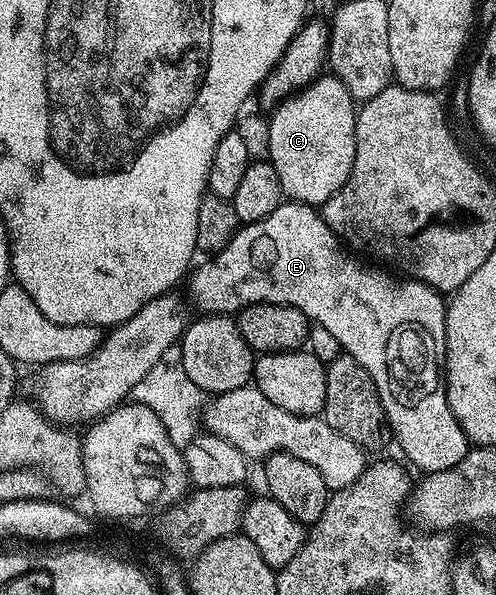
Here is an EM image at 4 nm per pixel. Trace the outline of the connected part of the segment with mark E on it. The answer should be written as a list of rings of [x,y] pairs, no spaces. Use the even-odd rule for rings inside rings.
[[[284,202],[273,210],[273,214],[269,214],[269,218],[242,225],[229,246],[214,253],[208,264],[201,265],[199,269],[196,267],[190,273],[189,281],[196,302],[207,314],[238,314],[250,304],[280,304],[293,306],[301,310],[301,314],[305,314],[312,324],[325,326],[325,330],[337,338],[340,349],[346,355],[357,358],[357,362],[369,370],[387,415],[387,427],[393,433],[394,443],[396,440],[400,450],[407,455],[406,463],[420,468],[423,474],[449,470],[465,458],[469,441],[447,397],[447,304],[444,297],[437,289],[419,280],[400,278],[390,271],[370,268],[354,258],[359,259],[348,251],[335,231],[324,222],[318,207]]]

